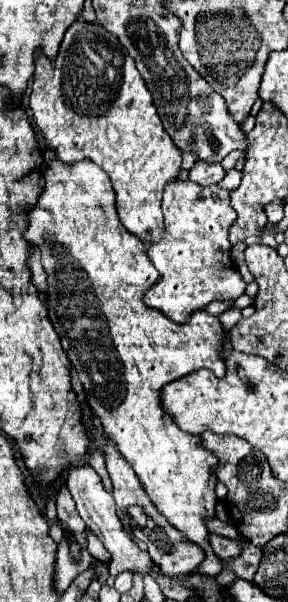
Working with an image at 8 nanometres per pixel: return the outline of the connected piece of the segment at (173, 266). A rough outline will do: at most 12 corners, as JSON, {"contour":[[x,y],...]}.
{"contour":[[174,179],[144,303],[186,321],[246,283],[228,191]]}

